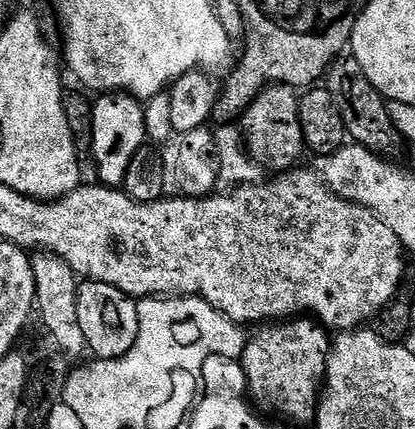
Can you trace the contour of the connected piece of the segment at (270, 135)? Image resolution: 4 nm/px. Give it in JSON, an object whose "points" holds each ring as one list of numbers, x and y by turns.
{"points":[[272,84,251,101,251,107,241,119,241,137,246,153,264,171,290,172,302,163,299,161,305,155,305,147,299,100,296,87]]}

